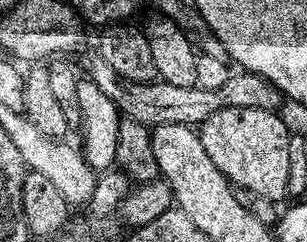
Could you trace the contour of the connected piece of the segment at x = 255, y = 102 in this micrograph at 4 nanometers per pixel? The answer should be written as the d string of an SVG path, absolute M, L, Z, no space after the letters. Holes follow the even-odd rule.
M85 47L80 56L81 71L94 80L94 84L97 84L98 88L114 102L121 115L134 119L149 128L155 128L161 124L178 123L198 126L222 108L258 107L264 111L277 111L280 108L279 105L284 102L283 94L276 86L270 84L264 77L248 71L231 73L226 84L216 89L202 89L197 85L183 88L159 80L127 81L124 77L118 76L118 72L114 71L114 68L103 59L99 49L95 47ZM92 58L96 58L96 62L92 62Z

